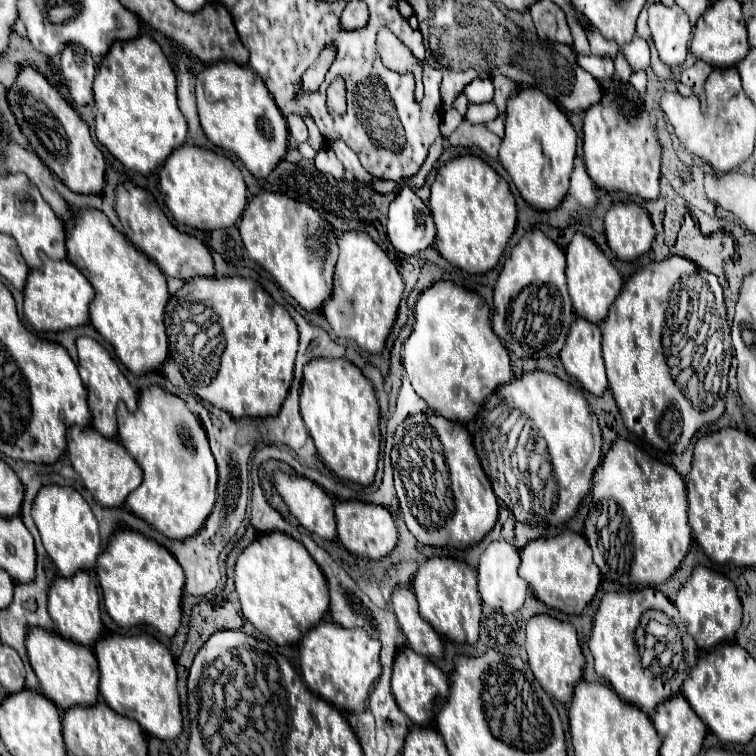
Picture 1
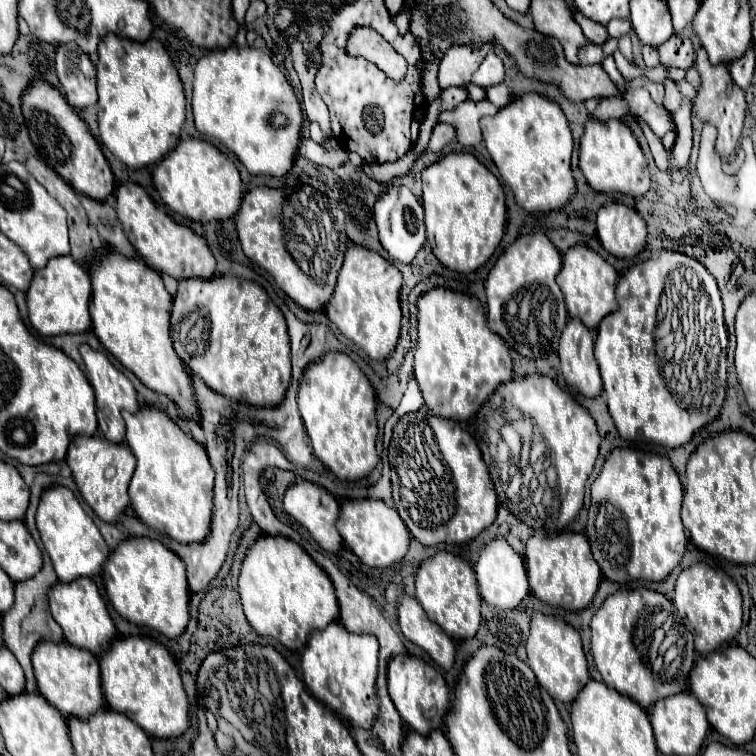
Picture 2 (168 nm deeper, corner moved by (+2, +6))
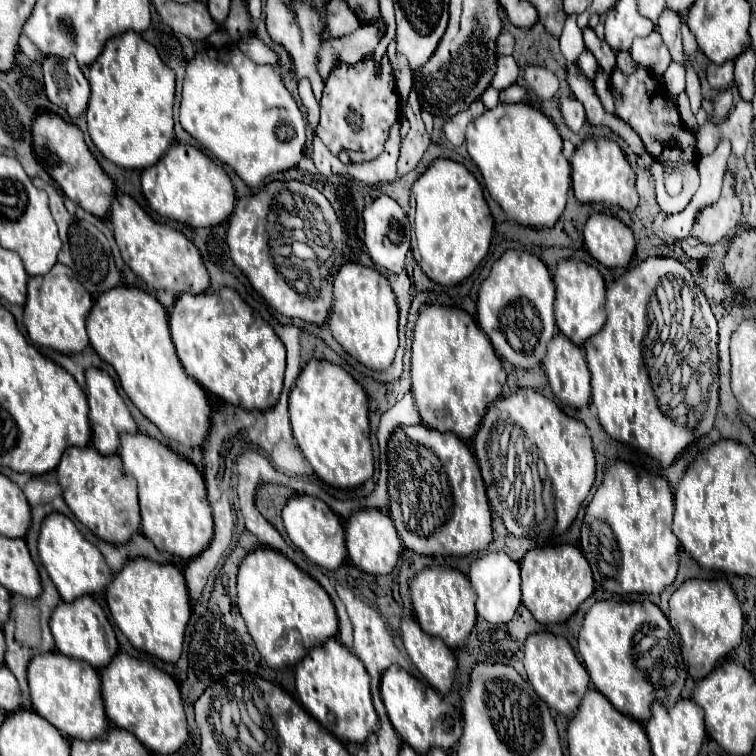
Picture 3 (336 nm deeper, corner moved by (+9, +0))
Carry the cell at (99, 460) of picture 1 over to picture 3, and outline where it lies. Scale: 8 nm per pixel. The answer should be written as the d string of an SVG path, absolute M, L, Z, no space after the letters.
M93 446L67 448L57 466L57 480L63 488L63 500L69 510L99 540L119 546L127 544L135 534L139 534L141 516L135 480L131 480L129 474L123 474L121 458L117 454L101 456Z

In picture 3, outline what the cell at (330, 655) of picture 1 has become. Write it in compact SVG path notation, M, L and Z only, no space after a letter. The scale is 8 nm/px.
M329 638L327 642L311 650L297 664L295 672L297 696L303 708L335 738L357 744L363 744L371 734L379 730L379 716L371 700L369 682L371 678L359 658L355 658L335 638Z

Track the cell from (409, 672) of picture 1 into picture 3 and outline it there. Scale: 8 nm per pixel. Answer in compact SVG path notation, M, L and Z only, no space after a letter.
M391 666L383 674L381 698L383 698L383 704L387 708L393 728L403 738L403 742L409 744L415 752L427 754L431 748L451 750L461 738L461 732L463 732L461 712L453 710L439 694L429 692L429 688L421 680L407 674L401 666Z

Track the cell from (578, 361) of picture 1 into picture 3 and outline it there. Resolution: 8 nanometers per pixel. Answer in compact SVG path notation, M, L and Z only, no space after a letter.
M555 334L549 342L547 356L543 358L543 370L547 374L553 394L571 408L583 408L591 400L591 376L583 350L563 334Z

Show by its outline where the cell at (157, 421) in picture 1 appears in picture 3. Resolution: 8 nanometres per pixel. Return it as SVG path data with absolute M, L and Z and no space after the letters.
M141 432L121 436L119 456L123 460L123 470L137 480L141 530L145 538L149 538L159 552L169 552L183 560L199 556L213 538L211 506L205 496L201 472L159 440Z

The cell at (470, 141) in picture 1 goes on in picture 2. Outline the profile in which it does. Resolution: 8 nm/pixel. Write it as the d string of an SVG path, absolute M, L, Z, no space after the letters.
M438 124L432 132L432 138L430 138L430 144L428 144L428 150L432 152L440 152L448 142L452 142L456 138L456 130L454 126L450 124Z

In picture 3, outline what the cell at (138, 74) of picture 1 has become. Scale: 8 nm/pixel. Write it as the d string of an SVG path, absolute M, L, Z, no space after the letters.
M127 30L125 34L113 36L107 40L103 52L89 66L89 84L91 98L87 106L87 128L95 148L113 164L121 168L143 170L159 162L173 142L173 100L175 100L175 74L159 58L157 50L145 42L137 32Z

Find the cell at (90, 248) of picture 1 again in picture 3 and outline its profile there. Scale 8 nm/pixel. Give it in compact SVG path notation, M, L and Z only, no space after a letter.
M117 286L115 290L101 294L91 308L87 334L101 360L115 368L119 384L129 400L163 436L187 448L203 448L211 428L209 398L199 382L195 382L177 360L167 312L155 296L127 286Z

